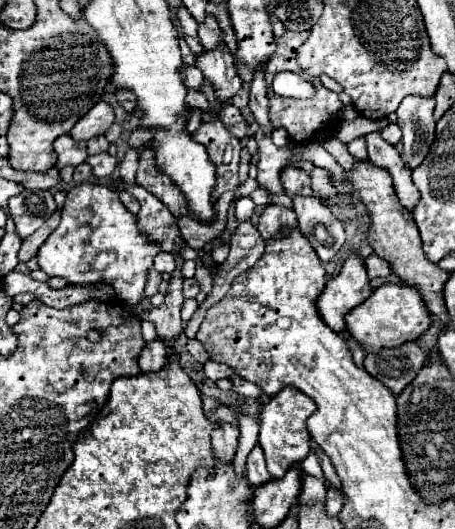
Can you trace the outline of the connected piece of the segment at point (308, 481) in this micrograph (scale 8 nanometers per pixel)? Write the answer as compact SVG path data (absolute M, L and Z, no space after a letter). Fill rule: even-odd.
M306 475L302 479L302 491L300 491L298 503L306 505L306 507L314 507L314 503L324 503L326 501L326 493L328 493L326 481L322 481L318 477L312 477L312 475Z

